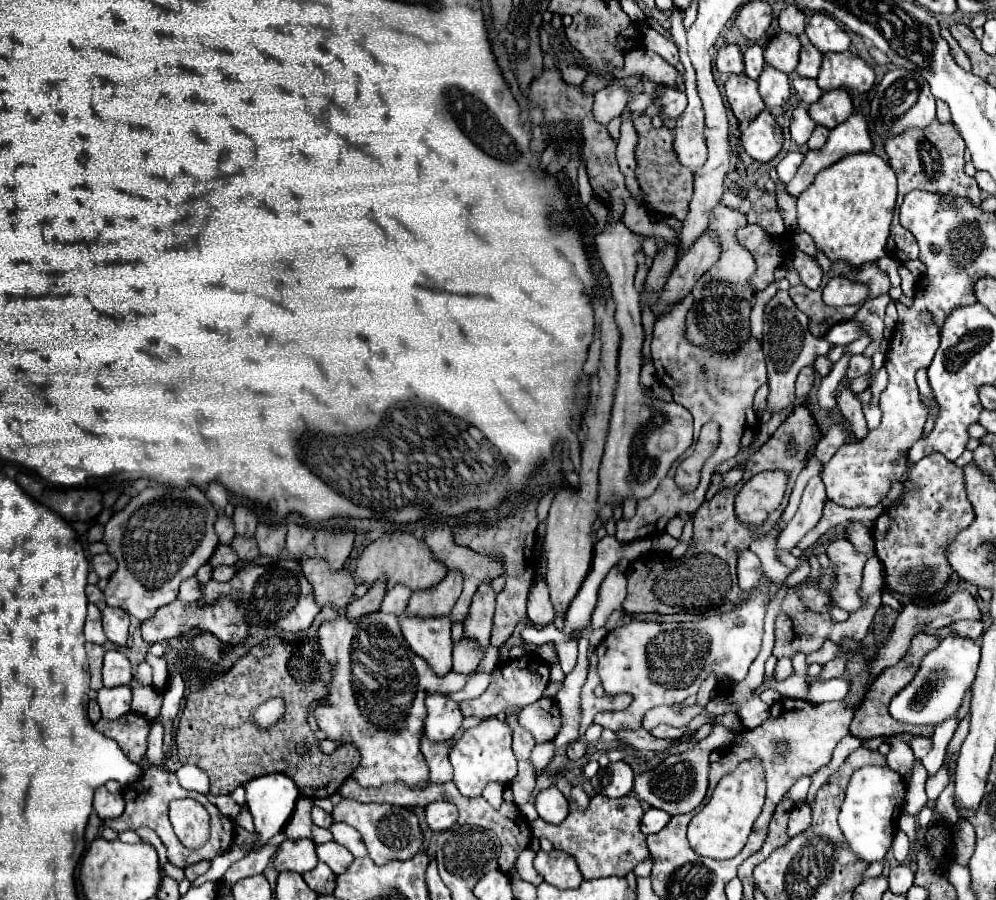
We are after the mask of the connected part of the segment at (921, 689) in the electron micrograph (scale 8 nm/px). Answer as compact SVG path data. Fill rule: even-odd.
M948 634L940 640L940 646L930 650L926 658L922 658L922 666L918 674L912 678L908 686L904 686L890 702L890 716L898 722L914 724L914 726L932 726L936 728L946 718L952 718L976 678L980 662L980 644L972 638L960 638L958 634Z

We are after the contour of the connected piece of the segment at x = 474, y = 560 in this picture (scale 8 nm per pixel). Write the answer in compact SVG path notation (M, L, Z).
M430 522L430 524L426 524L424 536L426 536L426 544L428 544L430 550L434 552L434 556L436 556L438 560L442 560L442 562L448 566L448 570L456 568L456 570L460 570L460 572L464 574L464 590L462 590L462 594L460 594L460 598L458 598L458 602L454 604L454 610L452 610L452 620L464 622L466 612L468 612L468 608L470 608L470 600L472 600L472 596L474 596L478 584L484 582L484 580L490 580L490 578L498 578L498 576L502 574L502 570L504 570L504 562L502 562L502 558L484 556L484 554L478 554L478 552L474 552L474 550L470 550L470 548L464 548L464 546L454 544L452 530L450 530L450 526L448 526L446 522Z

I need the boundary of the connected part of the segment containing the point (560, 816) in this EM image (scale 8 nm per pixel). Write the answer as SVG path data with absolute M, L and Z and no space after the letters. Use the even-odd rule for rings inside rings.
M550 786L542 792L538 792L536 800L534 800L534 806L538 810L538 816L548 824L564 822L564 818L570 812L568 800L564 798L564 794L556 786Z

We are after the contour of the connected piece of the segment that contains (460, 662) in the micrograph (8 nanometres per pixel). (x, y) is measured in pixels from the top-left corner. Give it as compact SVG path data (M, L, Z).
M462 634L462 638L454 642L452 670L458 674L472 674L484 660L484 654L486 650L478 650L478 646L470 646L470 642L466 642L466 636Z

